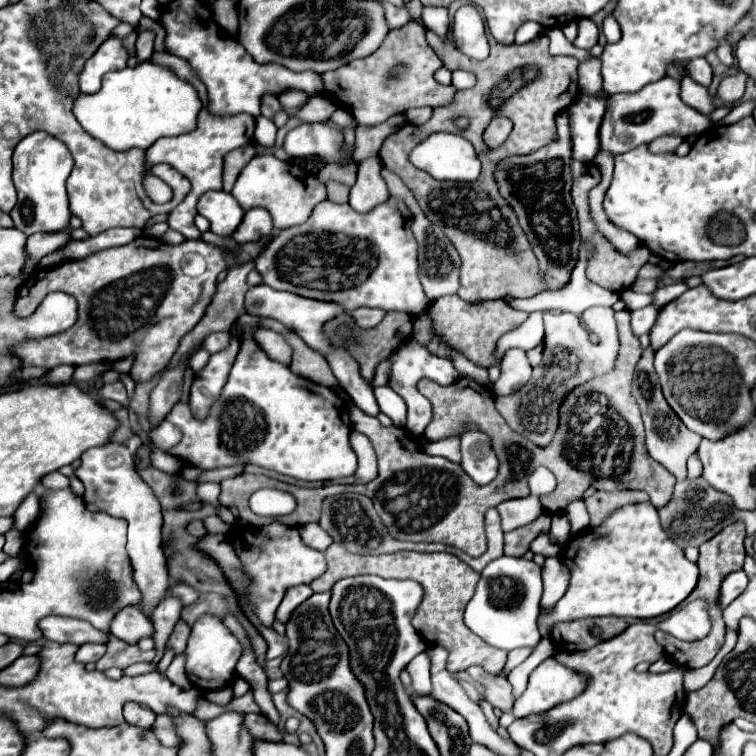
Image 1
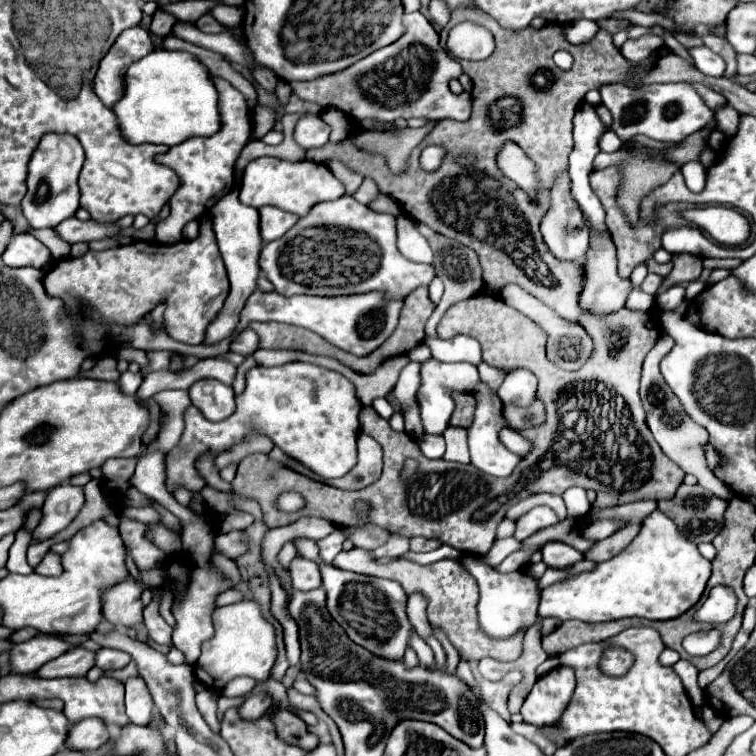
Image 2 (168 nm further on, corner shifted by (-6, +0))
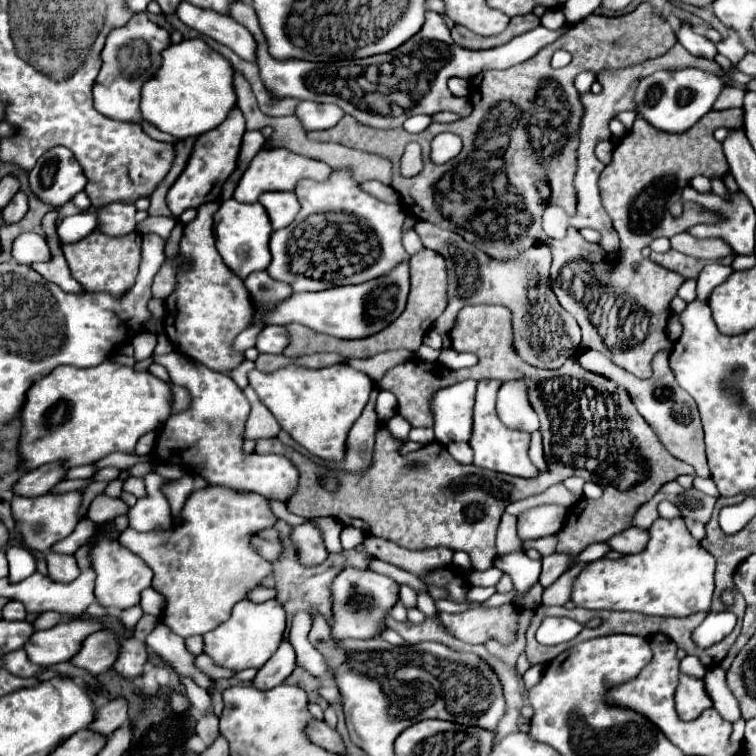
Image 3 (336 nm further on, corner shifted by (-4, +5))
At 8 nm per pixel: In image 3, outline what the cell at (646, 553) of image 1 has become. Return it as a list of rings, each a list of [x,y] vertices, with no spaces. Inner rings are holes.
[[[681,517],[675,519],[655,519],[649,531],[649,543],[641,553],[635,555],[623,555],[621,559],[599,559],[589,563],[573,581],[571,587],[571,601],[575,607],[591,609],[591,611],[637,611],[643,615],[661,615],[661,617],[685,617],[697,611],[708,612],[705,621],[693,629],[691,639],[697,647],[711,647],[717,641],[725,639],[734,629],[737,619],[730,611],[713,612],[711,608],[711,595],[713,595],[713,571],[715,571],[715,557],[699,545],[691,537],[691,533],[685,527],[685,521]]]

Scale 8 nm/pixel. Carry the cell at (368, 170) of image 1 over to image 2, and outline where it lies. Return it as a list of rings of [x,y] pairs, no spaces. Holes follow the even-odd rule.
[[[379,196],[377,200],[373,200],[371,204],[369,204],[369,208],[373,208],[373,210],[381,210],[381,212],[389,212],[389,214],[393,214],[393,216],[399,216],[401,214],[401,206],[395,202],[395,200],[391,200],[389,196]]]

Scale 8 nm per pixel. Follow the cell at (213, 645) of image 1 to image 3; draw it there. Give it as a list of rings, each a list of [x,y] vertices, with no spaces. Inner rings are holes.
[[[243,599],[241,603],[235,603],[231,617],[225,623],[203,635],[205,641],[203,653],[207,653],[215,661],[215,665],[223,669],[231,671],[241,671],[247,667],[257,669],[271,659],[273,651],[277,651],[283,639],[283,631],[285,631],[285,611],[275,599],[265,603],[253,603]]]

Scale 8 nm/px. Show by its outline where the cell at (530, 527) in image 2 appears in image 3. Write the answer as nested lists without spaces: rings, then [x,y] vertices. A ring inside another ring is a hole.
[[[537,505],[527,509],[517,519],[517,535],[521,539],[539,539],[559,533],[567,517],[567,509],[561,505]]]

